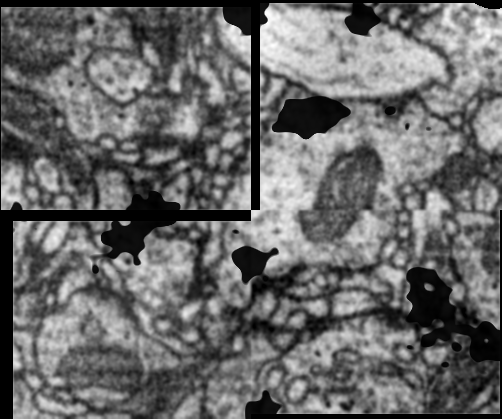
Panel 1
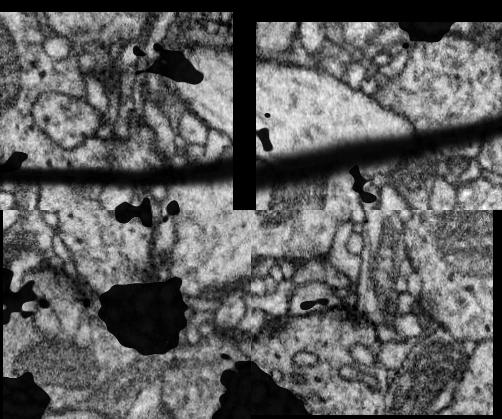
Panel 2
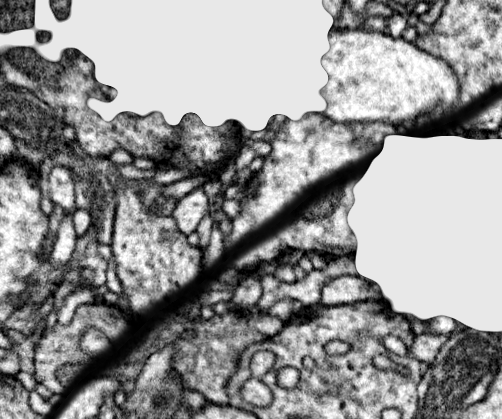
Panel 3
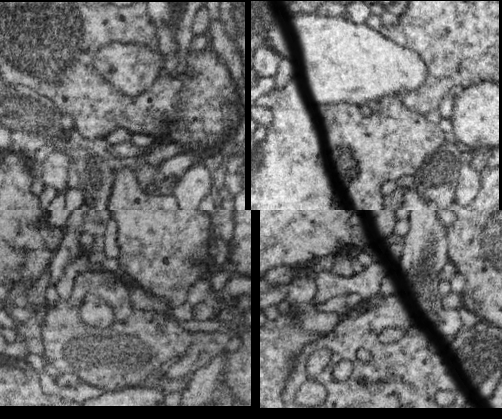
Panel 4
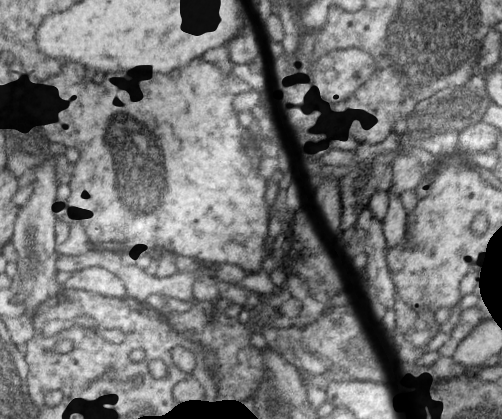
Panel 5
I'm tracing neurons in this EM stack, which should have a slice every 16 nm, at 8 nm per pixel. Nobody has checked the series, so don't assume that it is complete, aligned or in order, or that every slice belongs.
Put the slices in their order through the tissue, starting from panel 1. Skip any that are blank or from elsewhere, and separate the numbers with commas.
1, 2, 3, 4, 5

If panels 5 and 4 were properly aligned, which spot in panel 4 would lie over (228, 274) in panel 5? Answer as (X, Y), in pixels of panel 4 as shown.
(280, 276)

